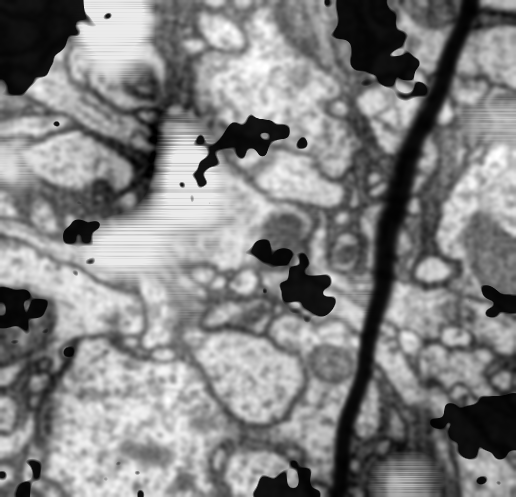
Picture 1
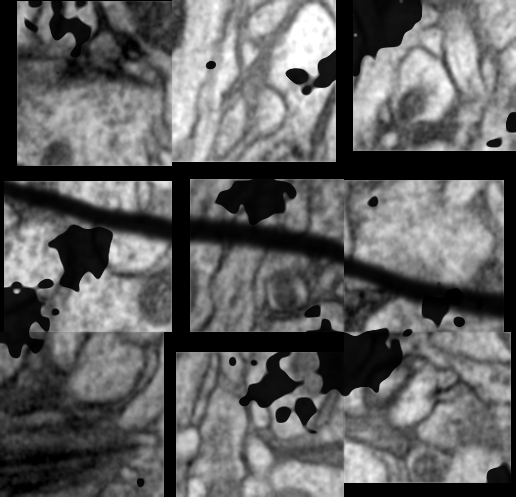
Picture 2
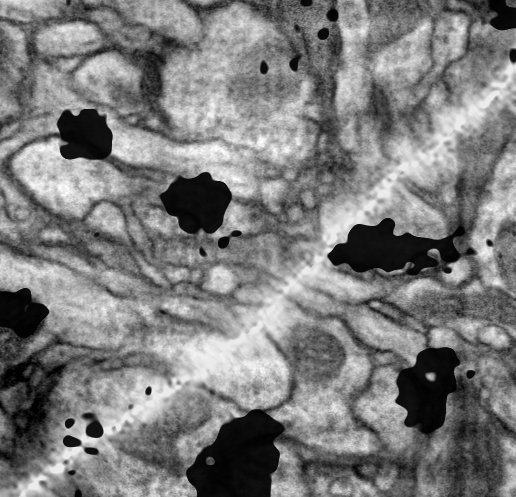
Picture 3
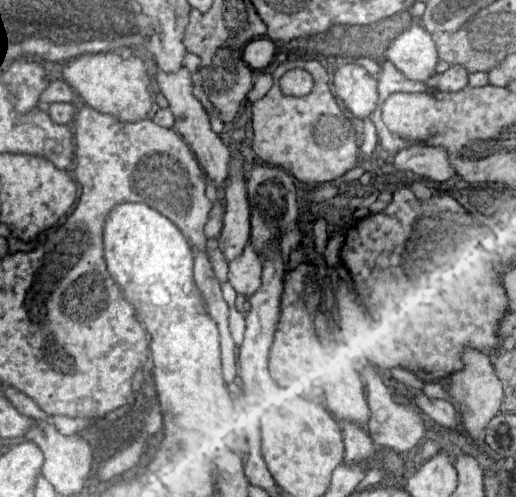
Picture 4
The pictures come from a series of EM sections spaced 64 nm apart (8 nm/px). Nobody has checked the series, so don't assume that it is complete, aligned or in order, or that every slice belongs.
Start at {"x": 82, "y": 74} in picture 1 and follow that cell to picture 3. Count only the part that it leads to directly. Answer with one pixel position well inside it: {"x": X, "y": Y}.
{"x": 66, "y": 66}

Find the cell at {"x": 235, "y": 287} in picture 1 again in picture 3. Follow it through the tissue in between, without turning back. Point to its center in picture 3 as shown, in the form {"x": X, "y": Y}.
{"x": 220, "y": 280}

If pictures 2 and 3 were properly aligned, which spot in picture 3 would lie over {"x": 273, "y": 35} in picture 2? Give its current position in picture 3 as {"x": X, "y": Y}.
{"x": 38, "y": 207}

